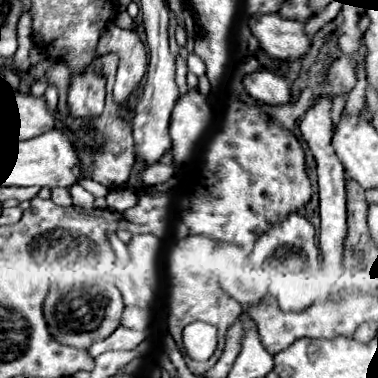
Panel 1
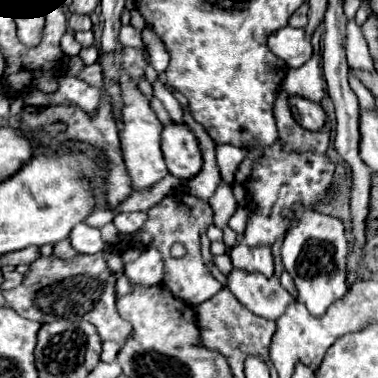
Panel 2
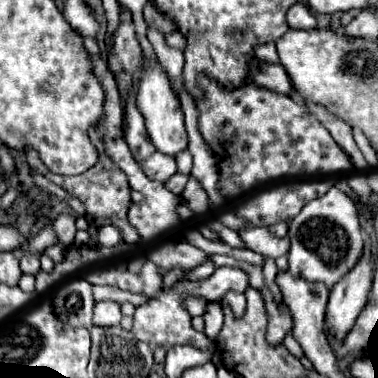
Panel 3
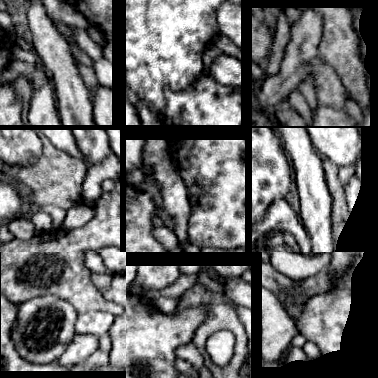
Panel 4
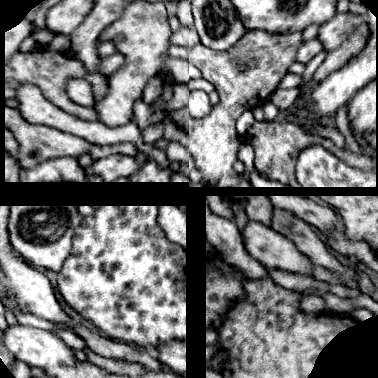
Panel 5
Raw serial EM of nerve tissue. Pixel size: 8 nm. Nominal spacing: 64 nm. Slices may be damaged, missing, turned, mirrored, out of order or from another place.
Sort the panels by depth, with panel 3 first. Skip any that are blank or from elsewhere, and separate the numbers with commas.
3, 5, 4, 1, 2

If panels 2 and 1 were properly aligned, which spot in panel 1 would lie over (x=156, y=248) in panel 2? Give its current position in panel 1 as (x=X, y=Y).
(x=149, y=232)

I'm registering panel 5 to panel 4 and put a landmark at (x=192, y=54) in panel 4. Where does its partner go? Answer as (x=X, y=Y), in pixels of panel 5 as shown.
(x=229, y=337)

